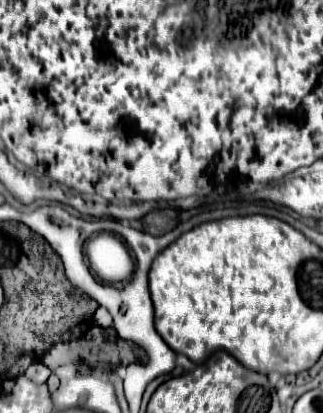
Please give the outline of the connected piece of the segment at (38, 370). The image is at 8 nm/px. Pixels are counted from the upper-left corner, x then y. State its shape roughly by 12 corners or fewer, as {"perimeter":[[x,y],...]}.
{"perimeter":[[42,362],[30,364],[28,380],[44,384],[52,370]]}

